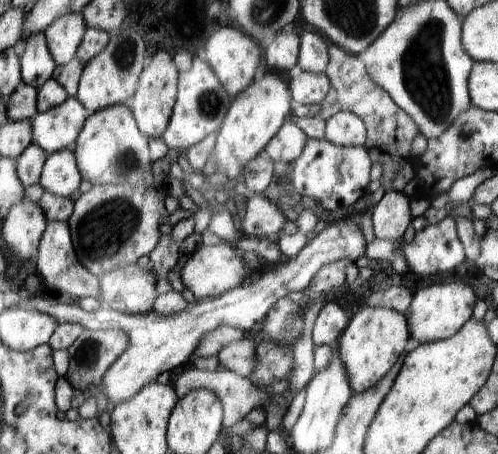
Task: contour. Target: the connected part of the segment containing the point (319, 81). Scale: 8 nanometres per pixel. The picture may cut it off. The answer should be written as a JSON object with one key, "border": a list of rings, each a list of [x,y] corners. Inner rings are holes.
{"border":[[[294,68],[287,78],[292,99],[297,105],[320,105],[331,89],[330,78],[324,73],[316,74],[305,69]]]}

